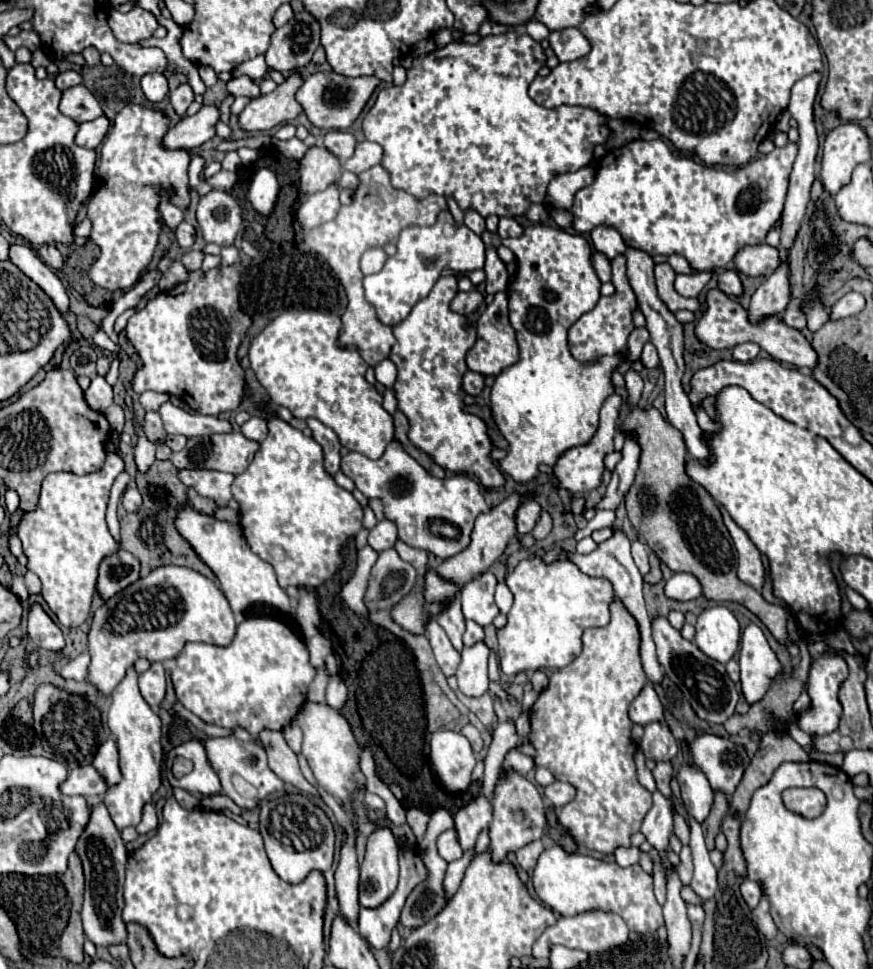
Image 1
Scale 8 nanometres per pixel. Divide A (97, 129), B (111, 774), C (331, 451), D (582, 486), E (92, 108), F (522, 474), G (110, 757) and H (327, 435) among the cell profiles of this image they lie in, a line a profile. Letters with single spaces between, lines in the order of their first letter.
A
B G
C H
D
E
F

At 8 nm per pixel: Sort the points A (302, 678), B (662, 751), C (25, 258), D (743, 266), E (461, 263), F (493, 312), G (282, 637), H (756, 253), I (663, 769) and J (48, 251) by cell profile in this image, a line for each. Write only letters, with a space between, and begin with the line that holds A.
A G
B
C
D H
E
F
I
J

